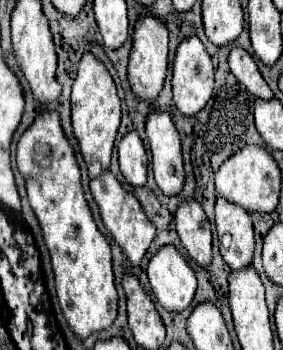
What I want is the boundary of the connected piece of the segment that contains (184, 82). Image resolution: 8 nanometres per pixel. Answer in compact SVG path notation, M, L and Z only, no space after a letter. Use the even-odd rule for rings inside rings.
M198 36L180 42L174 58L174 104L180 114L196 116L212 96L214 68Z

